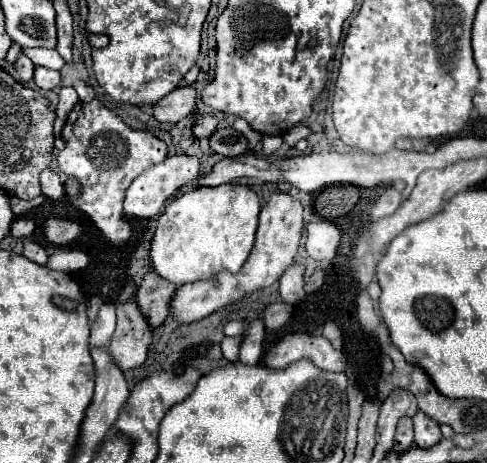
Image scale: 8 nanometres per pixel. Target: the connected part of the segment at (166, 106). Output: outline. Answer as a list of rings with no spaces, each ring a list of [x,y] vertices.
[[[191,85],[177,87],[173,93],[165,95],[161,101],[155,103],[153,115],[161,123],[177,123],[193,113],[195,97],[197,97],[197,91]]]

